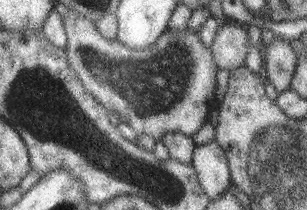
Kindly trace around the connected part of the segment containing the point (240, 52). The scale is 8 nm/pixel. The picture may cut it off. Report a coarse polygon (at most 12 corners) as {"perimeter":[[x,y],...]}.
{"perimeter":[[227,22],[210,48],[218,69],[244,64],[246,27]]}

